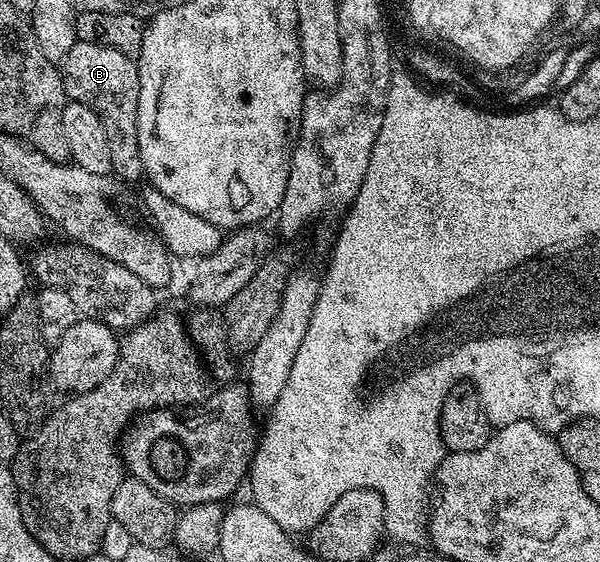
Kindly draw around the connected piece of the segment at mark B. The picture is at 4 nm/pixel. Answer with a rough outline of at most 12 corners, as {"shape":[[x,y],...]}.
{"shape":[[75,41],[58,65],[70,102],[101,118],[120,181],[143,180],[139,65]]}

